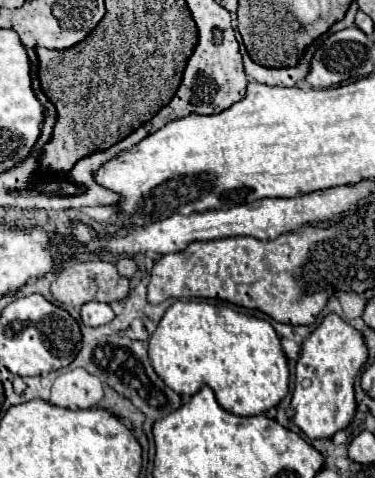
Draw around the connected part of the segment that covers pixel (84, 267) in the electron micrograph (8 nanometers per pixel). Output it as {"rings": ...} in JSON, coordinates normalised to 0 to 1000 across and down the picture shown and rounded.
{"rings":[[[237,544],[205,548],[195,556],[173,556],[152,586],[136,594],[141,623],[168,640],[221,640],[232,632],[280,632],[296,636],[307,628],[328,628],[344,615],[344,586],[312,573],[312,561],[280,544]]]}

